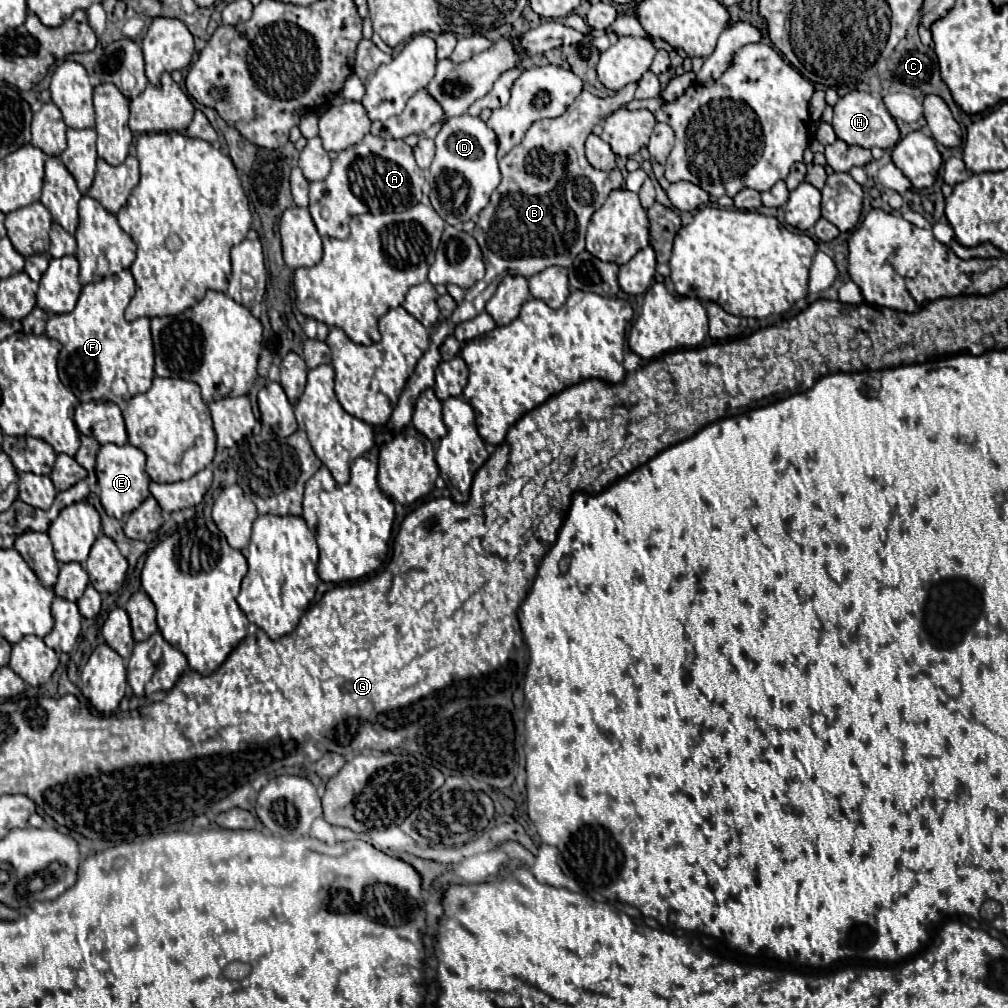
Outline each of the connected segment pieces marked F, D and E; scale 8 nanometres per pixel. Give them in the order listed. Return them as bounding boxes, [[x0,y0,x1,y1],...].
[[46,269,154,403],[430,113,500,225],[96,443,150,519]]

